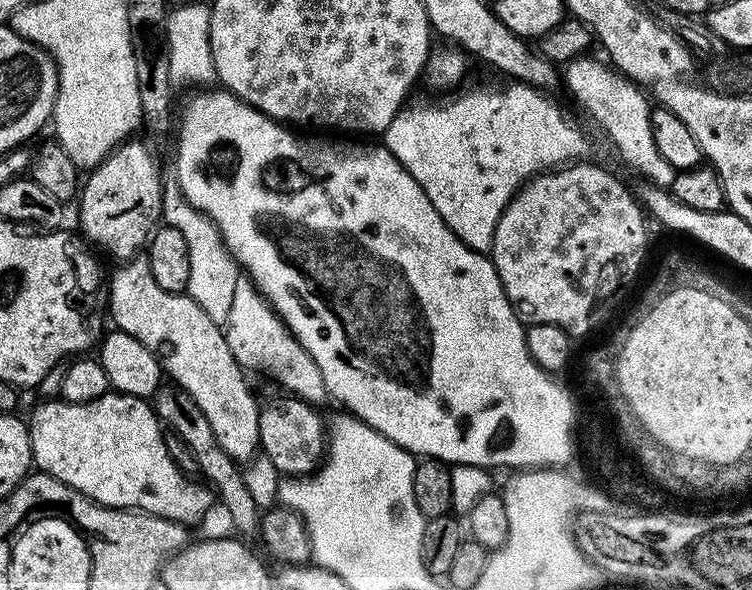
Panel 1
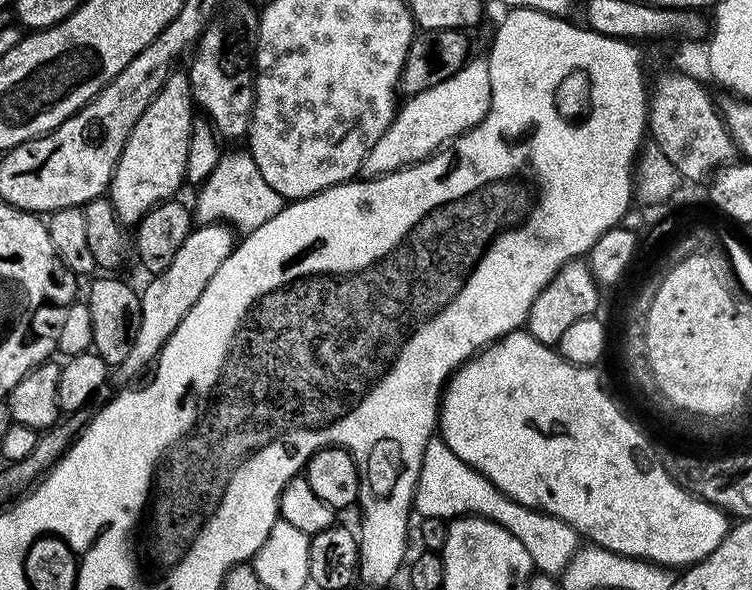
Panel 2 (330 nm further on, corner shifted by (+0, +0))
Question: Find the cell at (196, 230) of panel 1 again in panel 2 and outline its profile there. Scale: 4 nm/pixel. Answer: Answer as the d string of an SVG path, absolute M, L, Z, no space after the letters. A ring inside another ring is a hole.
M246 150L225 151L214 170L199 185L197 192L200 193L196 196L194 216L201 225L227 224L240 234L253 232L258 230L258 226L262 226L262 222L270 222L270 218L281 212L286 203L278 190L274 190L274 186L270 186L270 182L262 178L258 162L254 162L254 158Z

